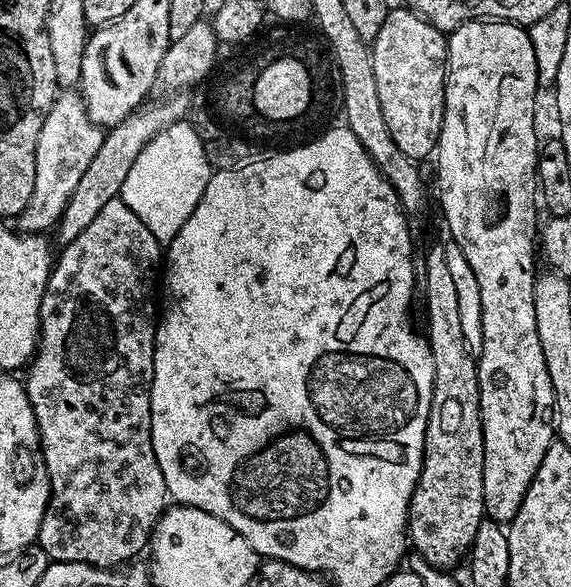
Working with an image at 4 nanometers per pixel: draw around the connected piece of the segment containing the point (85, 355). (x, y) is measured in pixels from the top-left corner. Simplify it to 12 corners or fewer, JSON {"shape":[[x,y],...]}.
{"shape":[[122,197],[58,251],[25,385],[48,559],[122,567],[153,452],[161,243]]}

